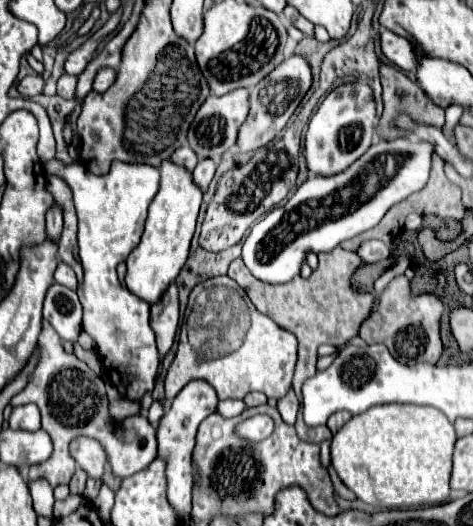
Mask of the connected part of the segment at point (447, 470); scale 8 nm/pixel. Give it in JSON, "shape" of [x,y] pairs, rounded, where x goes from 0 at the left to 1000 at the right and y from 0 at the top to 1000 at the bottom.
{"shape":[[[822,766],[746,789],[704,827],[700,876],[725,918],[780,960],[801,968],[911,964],[949,952],[962,838],[962,812],[928,778]]]}

